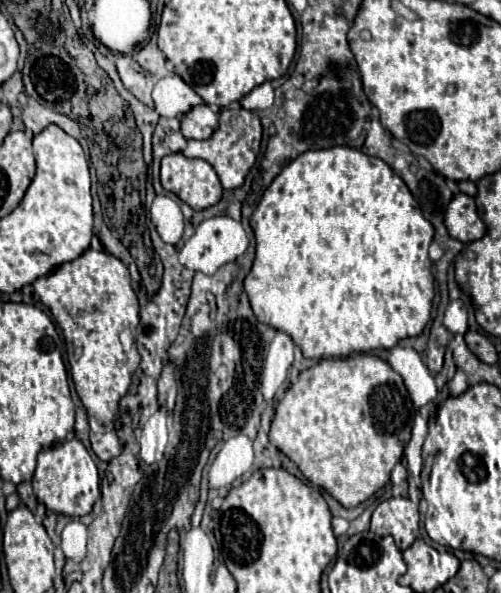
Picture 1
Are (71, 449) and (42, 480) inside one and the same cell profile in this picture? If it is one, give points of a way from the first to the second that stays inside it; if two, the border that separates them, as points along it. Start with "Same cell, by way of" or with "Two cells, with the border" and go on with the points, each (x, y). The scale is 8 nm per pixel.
Same cell, by way of (63, 470)

